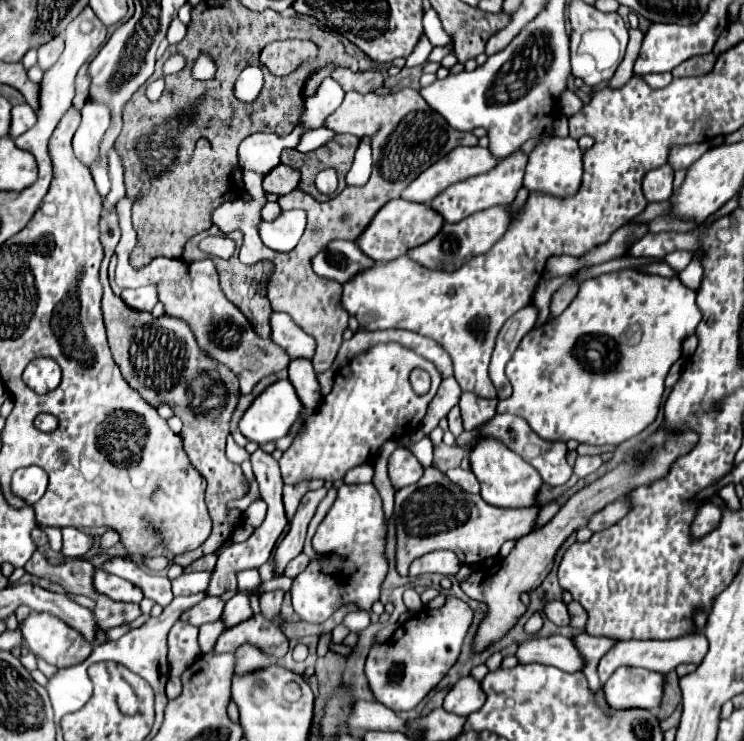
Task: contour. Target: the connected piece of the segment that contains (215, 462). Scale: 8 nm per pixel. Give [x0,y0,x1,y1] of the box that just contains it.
[100,210,246,567]

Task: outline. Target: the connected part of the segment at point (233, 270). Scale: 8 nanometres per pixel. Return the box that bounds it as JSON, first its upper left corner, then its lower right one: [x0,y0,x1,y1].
[212,232,272,338]

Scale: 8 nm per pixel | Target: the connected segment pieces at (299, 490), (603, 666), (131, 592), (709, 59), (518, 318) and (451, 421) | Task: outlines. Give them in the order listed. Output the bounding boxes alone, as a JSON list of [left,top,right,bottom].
[[284,482,310,518],[598,632,708,684],[93,568,144,604],[672,54,716,78],[490,302,538,400],[448,406,462,436]]

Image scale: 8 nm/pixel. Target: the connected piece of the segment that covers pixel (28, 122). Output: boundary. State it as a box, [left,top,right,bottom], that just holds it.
[8,104,36,138]

